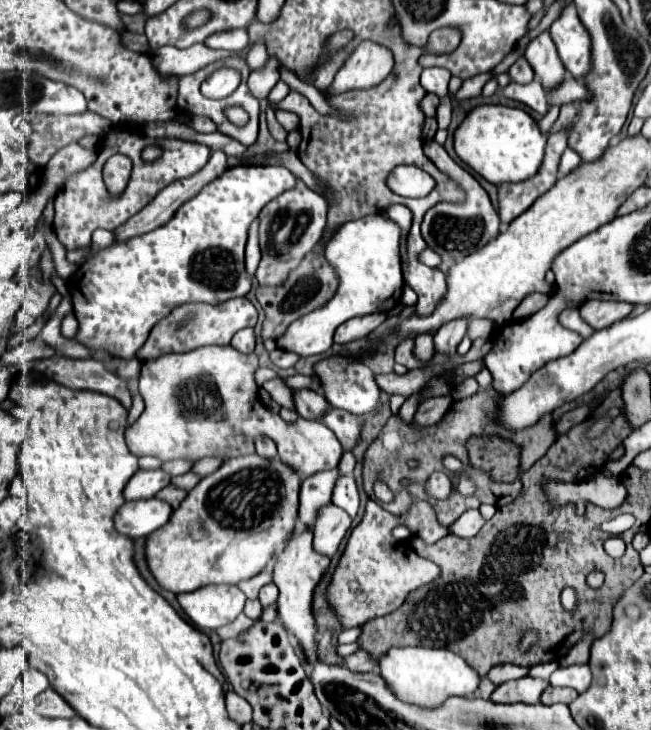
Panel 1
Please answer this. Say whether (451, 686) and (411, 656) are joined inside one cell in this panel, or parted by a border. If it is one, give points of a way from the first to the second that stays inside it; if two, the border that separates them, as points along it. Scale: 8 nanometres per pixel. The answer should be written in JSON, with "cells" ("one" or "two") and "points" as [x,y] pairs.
{"cells":"one","points":[[429,672]]}

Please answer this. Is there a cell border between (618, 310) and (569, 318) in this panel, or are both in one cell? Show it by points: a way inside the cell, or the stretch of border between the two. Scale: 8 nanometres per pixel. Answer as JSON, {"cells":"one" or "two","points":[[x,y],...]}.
{"cells":"two","points":[[578,308],[580,316],[595,330]]}

